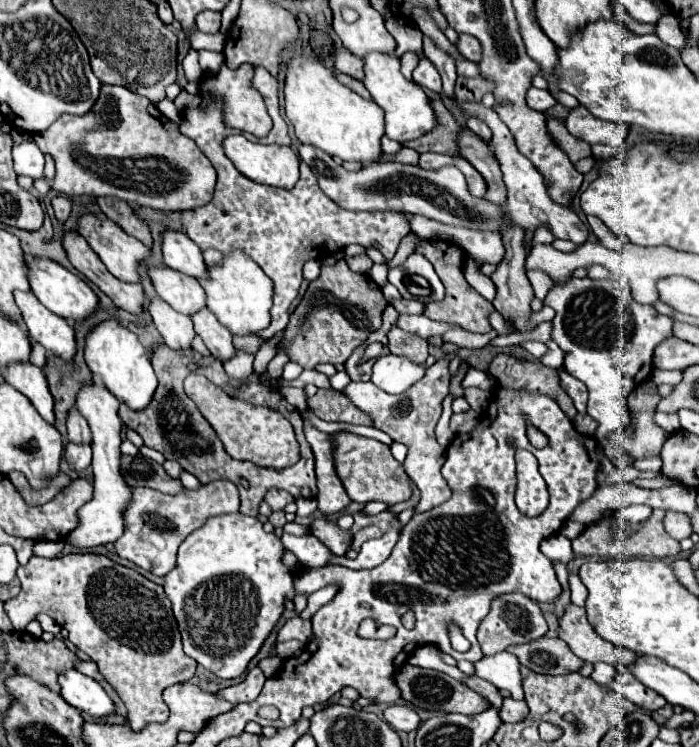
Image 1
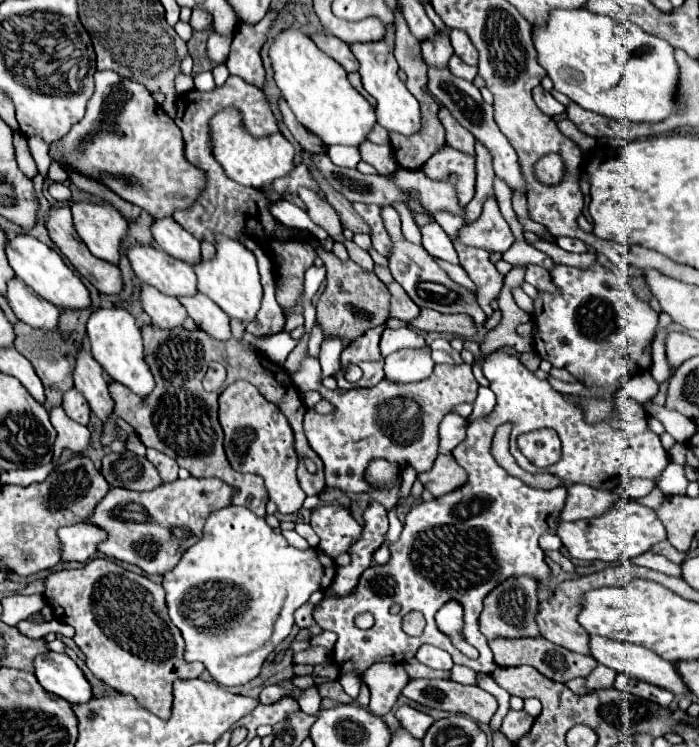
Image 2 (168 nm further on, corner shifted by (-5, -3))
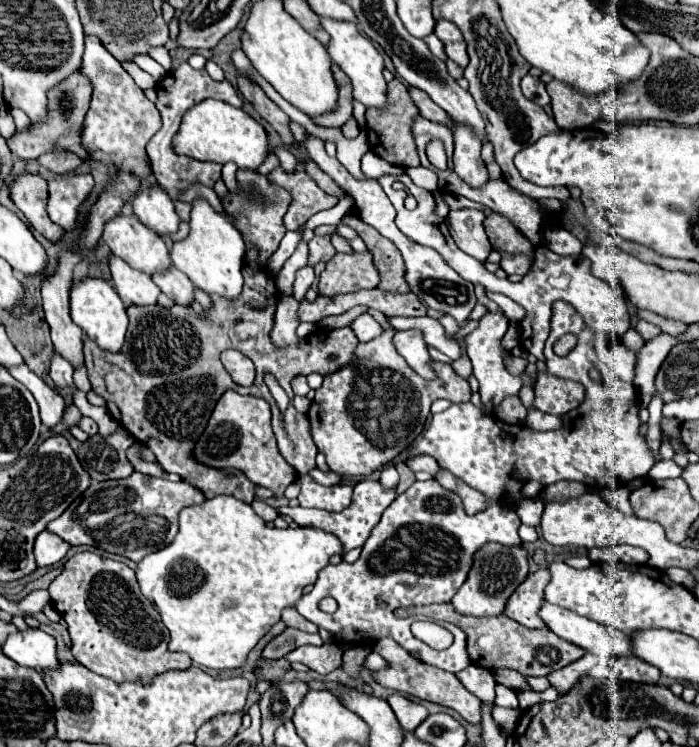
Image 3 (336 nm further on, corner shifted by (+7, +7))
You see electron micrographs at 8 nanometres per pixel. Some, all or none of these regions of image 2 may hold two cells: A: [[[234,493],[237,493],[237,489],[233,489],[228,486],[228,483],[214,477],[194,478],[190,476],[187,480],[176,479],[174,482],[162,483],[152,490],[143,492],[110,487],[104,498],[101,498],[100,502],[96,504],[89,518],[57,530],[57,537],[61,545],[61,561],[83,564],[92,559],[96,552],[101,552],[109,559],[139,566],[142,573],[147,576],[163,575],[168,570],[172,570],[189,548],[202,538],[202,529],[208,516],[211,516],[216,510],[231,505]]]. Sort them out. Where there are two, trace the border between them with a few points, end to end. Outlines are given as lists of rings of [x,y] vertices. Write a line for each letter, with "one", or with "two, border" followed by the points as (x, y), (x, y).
A: two, border (82, 521), (95, 525), (104, 533), (104, 538), (96, 544), (97, 551)

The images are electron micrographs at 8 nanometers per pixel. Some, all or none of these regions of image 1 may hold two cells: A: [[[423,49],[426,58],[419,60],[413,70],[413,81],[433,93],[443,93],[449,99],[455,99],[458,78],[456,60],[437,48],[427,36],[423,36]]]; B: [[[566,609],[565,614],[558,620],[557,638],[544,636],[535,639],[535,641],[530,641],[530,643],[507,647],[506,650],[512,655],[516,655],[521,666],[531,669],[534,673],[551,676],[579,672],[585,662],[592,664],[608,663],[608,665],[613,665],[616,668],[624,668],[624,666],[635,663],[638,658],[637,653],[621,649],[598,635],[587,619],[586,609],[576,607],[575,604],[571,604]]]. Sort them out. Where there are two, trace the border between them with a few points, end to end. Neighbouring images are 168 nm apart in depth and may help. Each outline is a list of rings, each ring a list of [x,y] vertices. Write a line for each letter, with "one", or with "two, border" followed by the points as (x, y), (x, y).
A: two, border (426, 57), (438, 72), (442, 92)
B: two, border (557, 637), (561, 637), (579, 657), (586, 661)

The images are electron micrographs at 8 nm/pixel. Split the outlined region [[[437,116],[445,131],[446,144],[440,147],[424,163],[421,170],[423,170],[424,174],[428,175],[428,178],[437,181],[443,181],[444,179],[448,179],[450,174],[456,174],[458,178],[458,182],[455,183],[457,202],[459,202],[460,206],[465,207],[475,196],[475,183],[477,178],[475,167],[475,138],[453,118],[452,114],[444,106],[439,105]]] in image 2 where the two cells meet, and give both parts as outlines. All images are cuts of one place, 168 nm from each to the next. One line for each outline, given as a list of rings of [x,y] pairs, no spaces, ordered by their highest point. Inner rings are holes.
[[[439,105],[437,116],[444,128],[446,143],[464,153],[475,155],[475,138],[453,118],[449,110]]]
[[[446,143],[424,163],[421,170],[428,178],[437,181],[456,174],[458,182],[455,183],[455,191],[460,206],[467,206],[474,198],[477,178],[475,155],[464,153]]]

